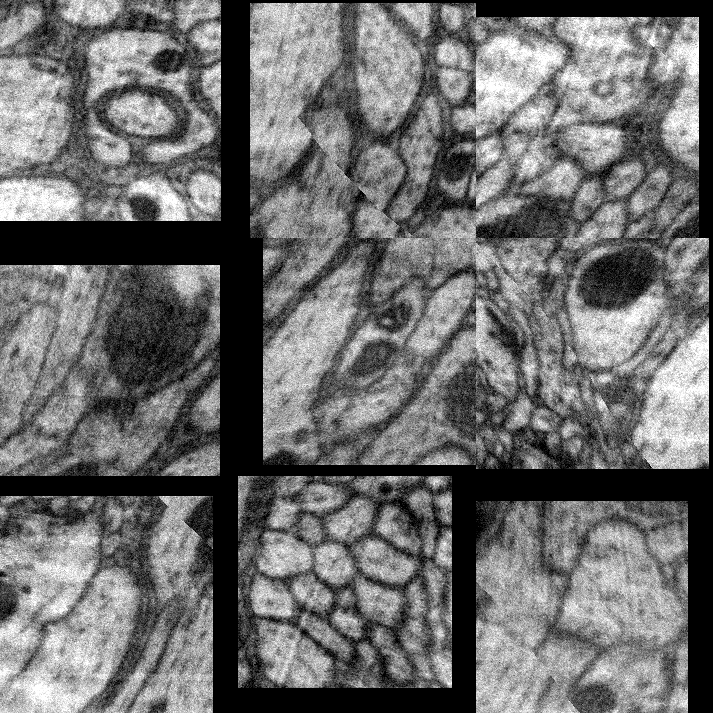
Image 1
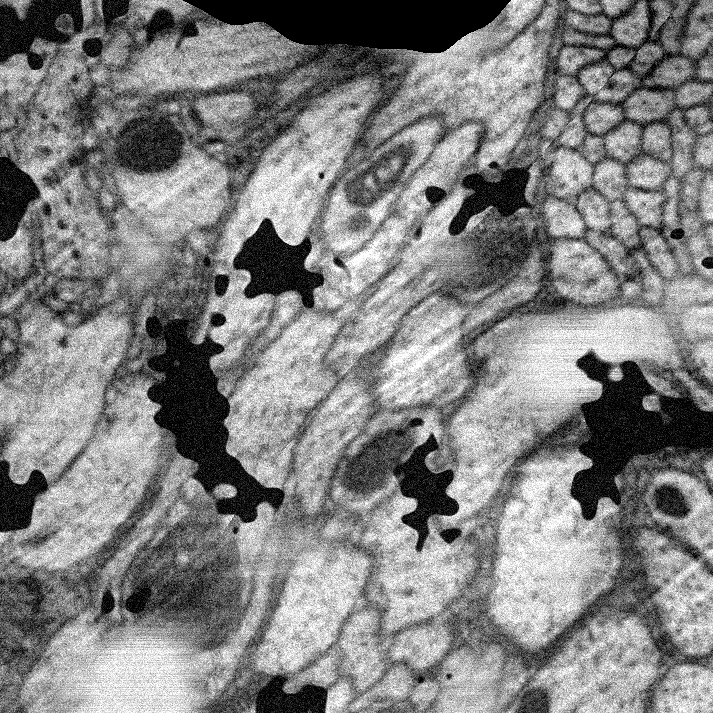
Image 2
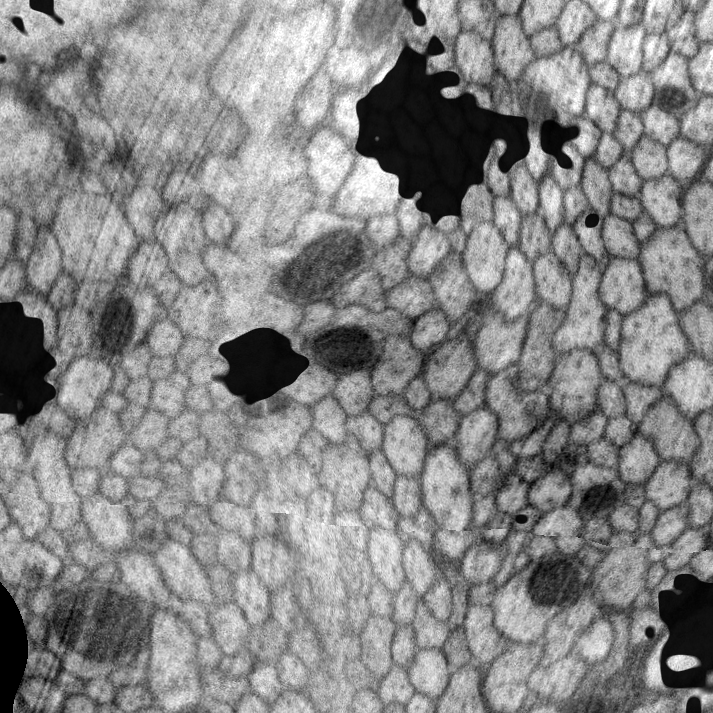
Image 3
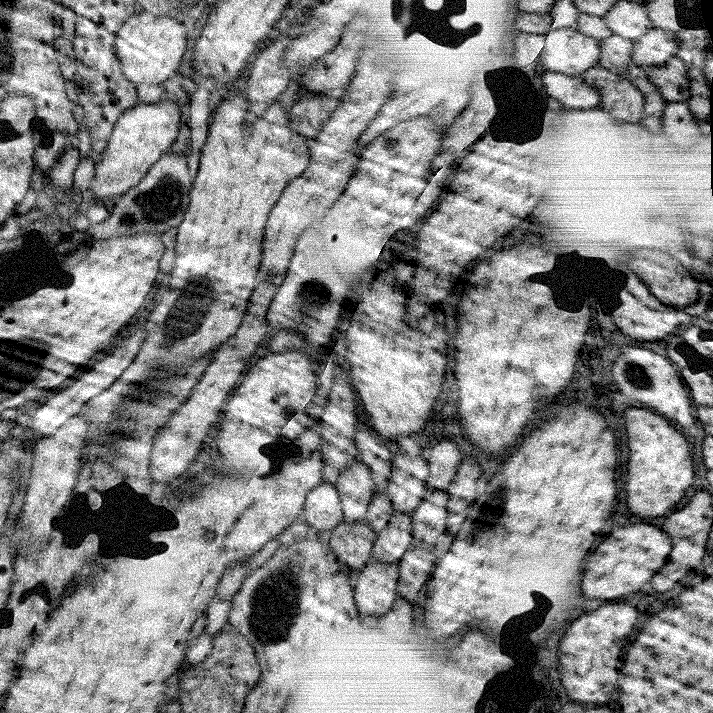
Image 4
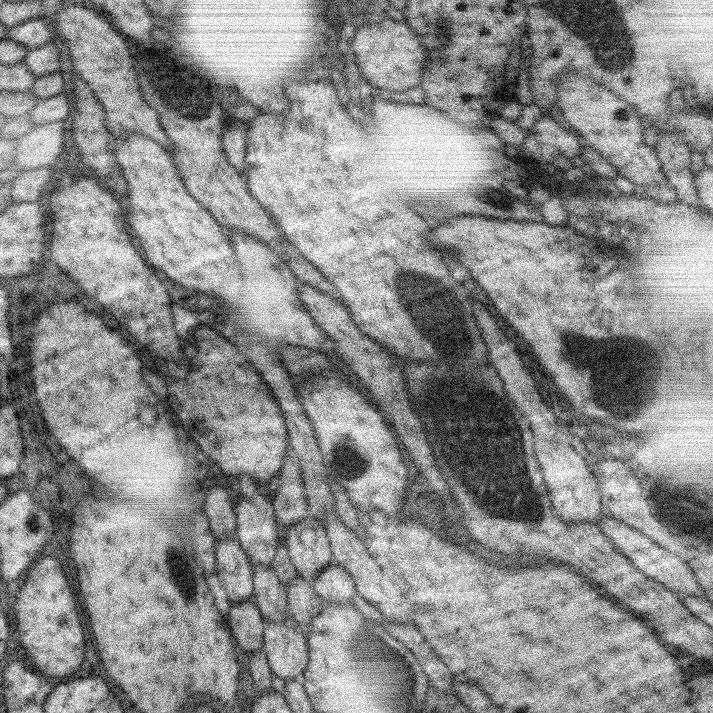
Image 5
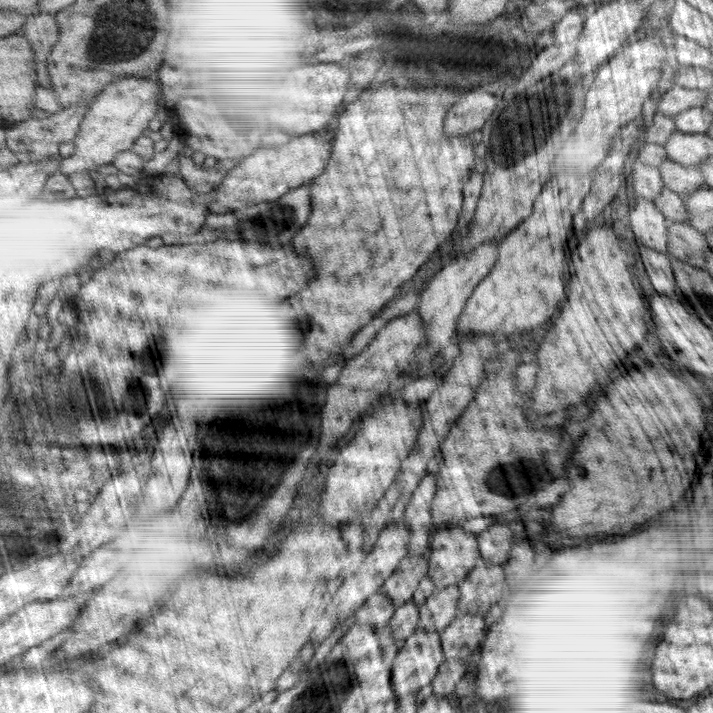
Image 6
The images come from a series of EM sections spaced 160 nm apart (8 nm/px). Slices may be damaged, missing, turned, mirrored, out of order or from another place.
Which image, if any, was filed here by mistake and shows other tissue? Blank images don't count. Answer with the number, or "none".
3

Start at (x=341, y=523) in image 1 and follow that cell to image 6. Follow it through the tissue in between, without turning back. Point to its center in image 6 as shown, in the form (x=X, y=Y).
(x=707, y=209)

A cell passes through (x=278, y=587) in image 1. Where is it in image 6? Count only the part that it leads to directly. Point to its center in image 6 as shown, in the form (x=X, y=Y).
(x=659, y=270)

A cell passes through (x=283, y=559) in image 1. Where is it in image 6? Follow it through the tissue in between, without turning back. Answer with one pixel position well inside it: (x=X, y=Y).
(x=644, y=219)

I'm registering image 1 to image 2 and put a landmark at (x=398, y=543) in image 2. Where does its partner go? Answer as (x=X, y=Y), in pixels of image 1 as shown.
(x=613, y=31)

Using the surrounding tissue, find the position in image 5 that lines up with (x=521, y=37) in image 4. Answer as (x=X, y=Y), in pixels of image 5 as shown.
(x=78, y=89)

